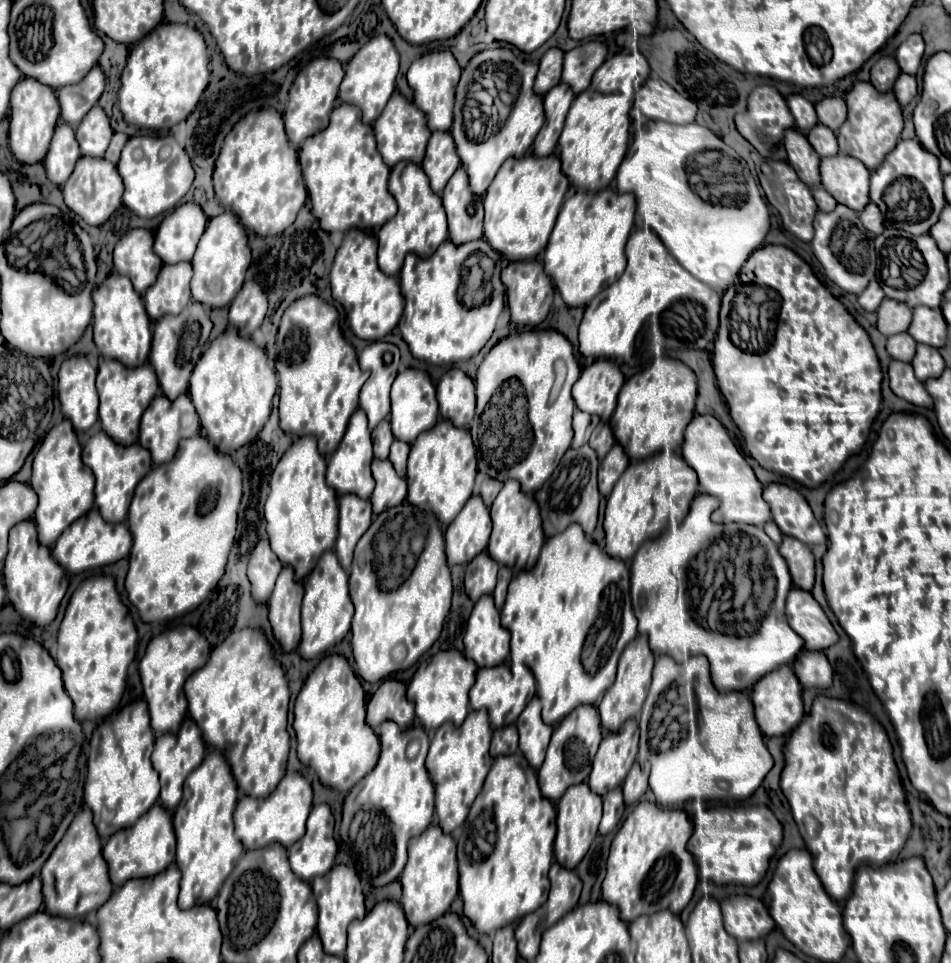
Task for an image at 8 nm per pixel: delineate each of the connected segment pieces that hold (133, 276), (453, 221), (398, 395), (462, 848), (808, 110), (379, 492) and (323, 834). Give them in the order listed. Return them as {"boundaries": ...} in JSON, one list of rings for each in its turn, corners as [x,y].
{"boundaries":[[[[134,228],[126,232],[114,248],[114,270],[122,276],[128,276],[138,294],[146,292],[162,268],[162,260],[154,252],[152,244],[152,232]]],[[[464,166],[448,180],[442,192],[442,204],[448,218],[448,238],[454,244],[482,238],[482,198],[470,190]]],[[[406,368],[406,370],[398,372],[396,380],[392,382],[390,398],[392,398],[390,422],[392,422],[392,432],[398,440],[404,440],[410,444],[416,440],[416,436],[420,432],[430,430],[436,424],[436,420],[438,420],[436,390],[434,390],[434,382],[430,380],[430,376],[426,372],[416,370],[416,368]]],[[[522,754],[516,756],[498,756],[486,776],[484,788],[480,790],[480,794],[476,796],[470,812],[468,812],[468,820],[464,820],[462,824],[462,832],[458,838],[458,868],[460,868],[460,896],[464,900],[464,914],[474,922],[478,932],[494,932],[506,924],[518,922],[518,918],[522,918],[524,914],[534,912],[548,896],[548,868],[552,864],[552,842],[556,836],[556,810],[554,804],[548,804],[548,800],[544,800],[544,796],[540,796],[540,788],[538,788],[538,778],[536,772],[532,772],[532,768],[528,768],[528,762],[524,760]]],[[[790,94],[788,96],[788,108],[796,120],[796,126],[802,130],[802,132],[808,132],[816,122],[816,110],[814,110],[814,104],[808,102],[802,94]]],[[[374,458],[372,460],[372,476],[376,480],[376,488],[370,496],[370,502],[372,502],[372,510],[376,514],[386,510],[388,506],[396,506],[396,504],[404,502],[406,480],[396,474],[390,460]]],[[[318,804],[308,816],[306,834],[288,848],[290,868],[298,878],[310,882],[332,868],[336,850],[334,816],[328,804]]]]}

